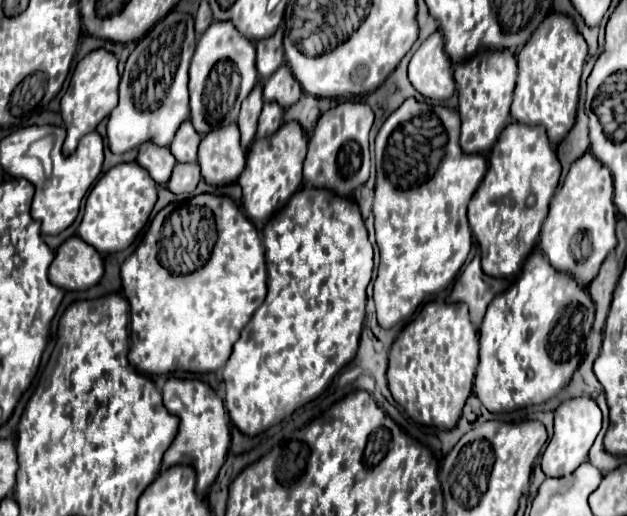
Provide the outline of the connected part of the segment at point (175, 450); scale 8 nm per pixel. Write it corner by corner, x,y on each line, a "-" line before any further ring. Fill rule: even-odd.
168,379
164,389
164,407
180,419
180,431
168,451
164,453
162,471
172,465
190,465
198,475
198,495
208,497
210,485
214,483
220,467
226,461
230,447
230,417
224,411
224,403
218,399
214,389
198,379

